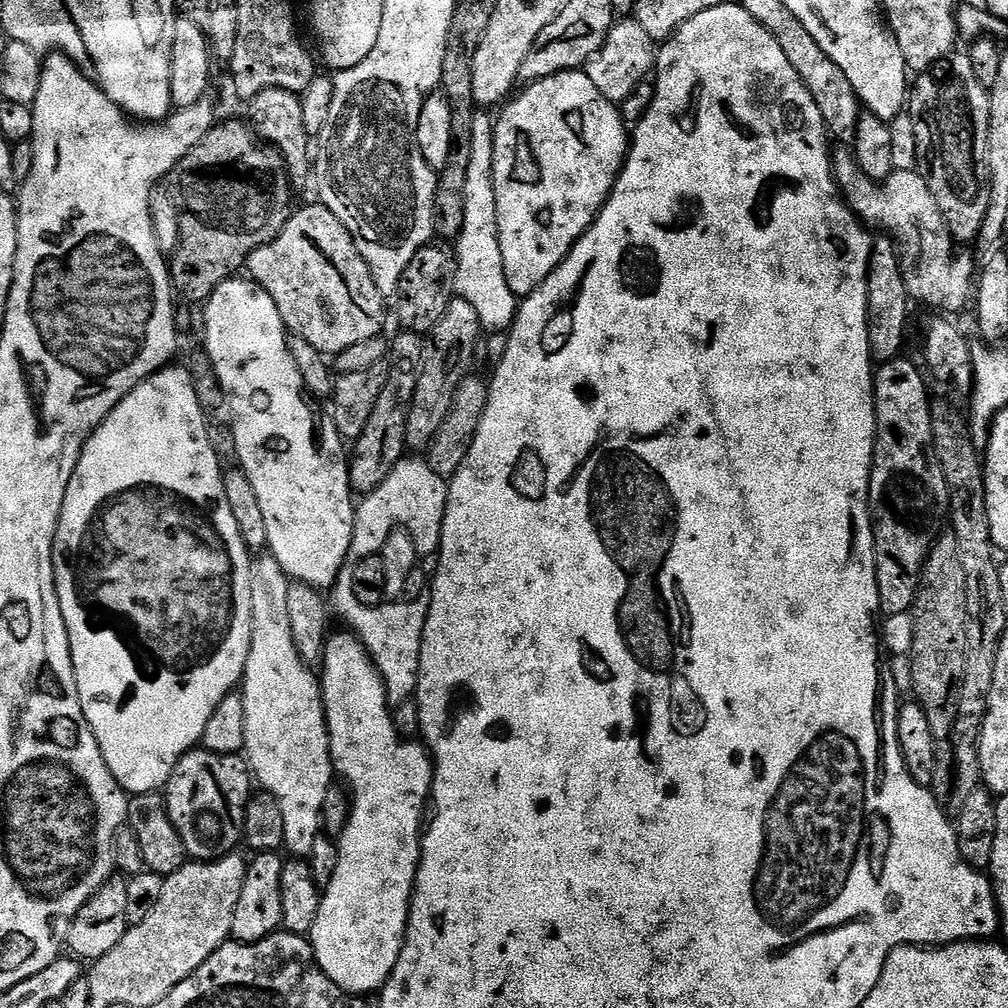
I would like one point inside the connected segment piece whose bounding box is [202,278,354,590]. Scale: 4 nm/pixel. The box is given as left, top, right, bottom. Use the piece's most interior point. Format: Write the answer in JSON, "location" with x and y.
{"location":[302,490]}

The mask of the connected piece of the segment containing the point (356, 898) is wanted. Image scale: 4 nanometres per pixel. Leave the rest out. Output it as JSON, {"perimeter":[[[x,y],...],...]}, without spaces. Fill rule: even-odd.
{"perimeter":[[[351,635],[327,637],[323,645],[322,657],[324,656],[324,669],[318,672],[318,685],[320,698],[324,707],[324,725],[328,728],[328,759],[333,773],[344,779],[346,787],[352,791],[350,796],[350,807],[348,809],[348,820],[345,828],[335,841],[336,860],[332,864],[332,872],[329,874],[327,883],[323,885],[318,914],[314,918],[314,926],[310,933],[310,947],[312,959],[315,960],[317,968],[323,972],[326,979],[331,982],[341,993],[344,992],[372,992],[379,993],[388,981],[388,975],[400,956],[400,945],[404,942],[404,934],[408,931],[408,905],[412,902],[412,886],[414,883],[414,865],[420,855],[420,841],[422,839],[422,820],[420,824],[420,811],[425,811],[426,801],[432,791],[432,761],[428,750],[423,743],[415,744],[412,740],[403,740],[396,733],[396,724],[388,713],[387,693],[375,667],[371,664],[363,649],[353,640]]]}

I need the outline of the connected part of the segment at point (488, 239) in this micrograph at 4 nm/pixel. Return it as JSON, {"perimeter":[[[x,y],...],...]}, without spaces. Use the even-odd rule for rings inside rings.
{"perimeter":[[[465,195],[462,199],[463,220],[460,232],[454,240],[456,245],[456,258],[454,254],[454,268],[456,264],[456,292],[459,299],[470,302],[477,315],[477,325],[488,332],[500,332],[512,327],[512,320],[518,311],[518,297],[506,286],[504,271],[500,265],[500,247],[497,242],[496,230],[496,204],[484,200],[472,200]]]}

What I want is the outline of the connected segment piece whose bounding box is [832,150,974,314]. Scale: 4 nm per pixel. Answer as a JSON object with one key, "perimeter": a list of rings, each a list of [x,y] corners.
{"perimeter":[[[840,151],[844,152],[835,153],[832,158],[837,187],[848,207],[869,229],[881,228],[884,231],[881,233],[890,234],[898,249],[900,270],[909,297],[932,308],[941,308],[944,314],[960,312],[967,304],[969,307],[974,292],[972,256],[968,252],[956,252],[952,233],[948,231],[944,215],[938,210],[938,202],[934,202],[924,177],[915,169],[894,170],[882,183],[874,183],[861,172],[849,151]]]}

